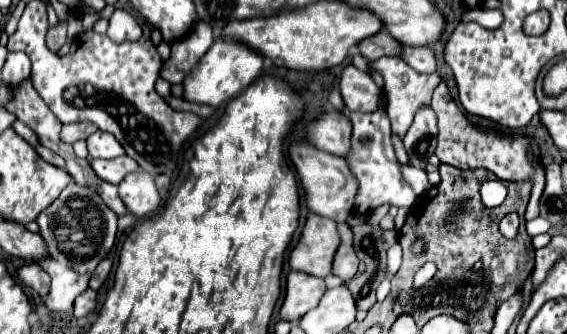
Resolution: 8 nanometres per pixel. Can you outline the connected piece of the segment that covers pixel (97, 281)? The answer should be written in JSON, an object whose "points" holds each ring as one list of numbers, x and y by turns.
{"points":[[108,258,102,260,102,262,98,264,98,268,96,268,96,274,90,278,90,288,92,288,92,290,101,288,105,280,108,278,110,270,112,270,112,260,108,260]]}

